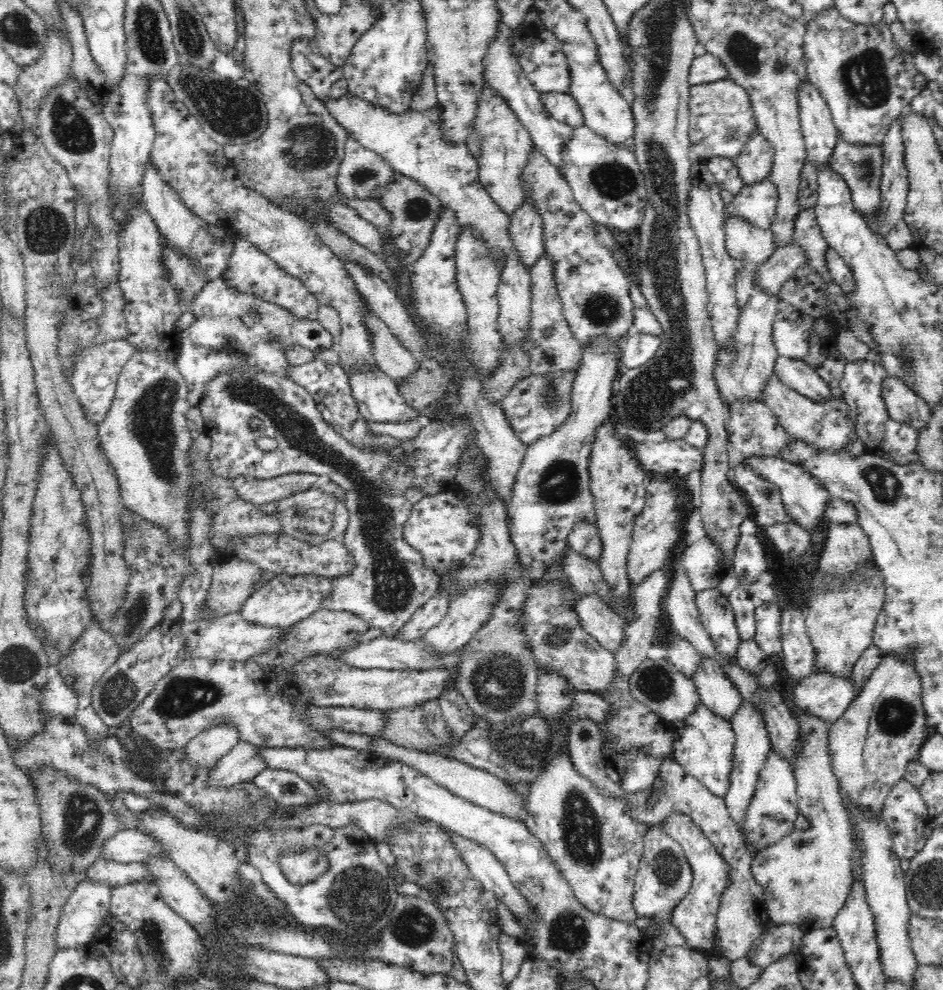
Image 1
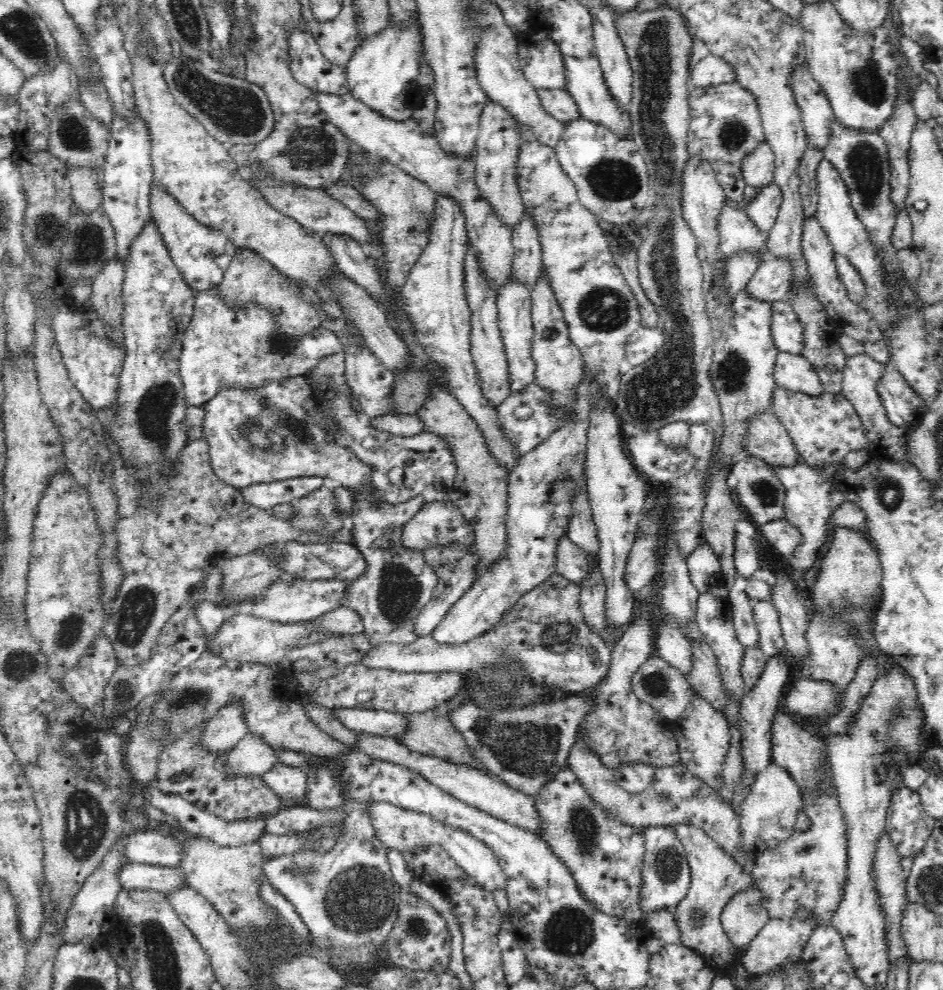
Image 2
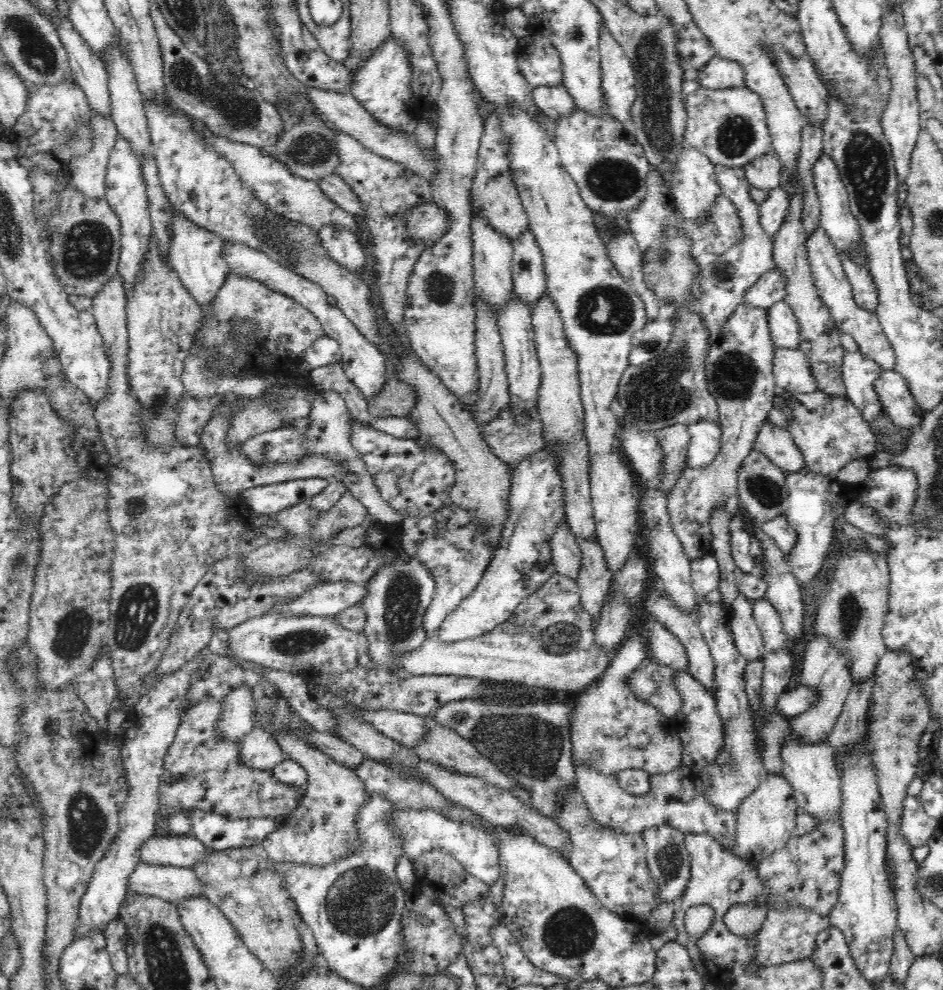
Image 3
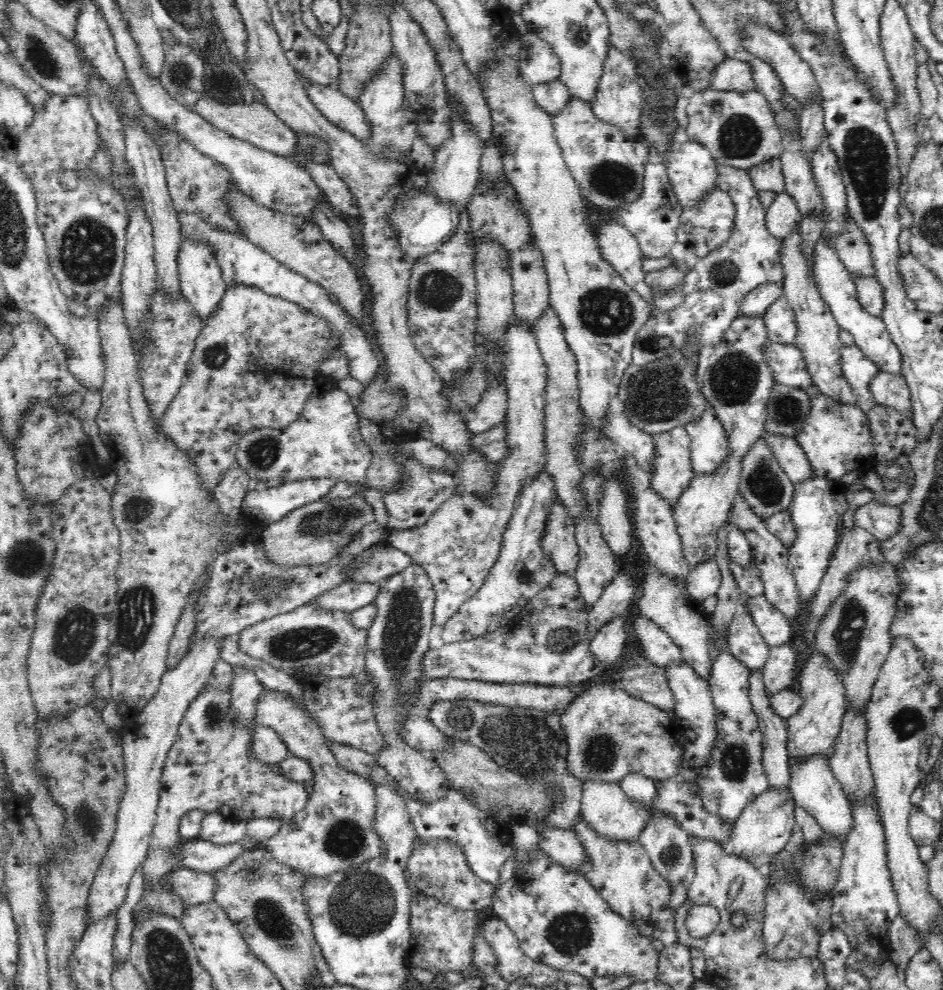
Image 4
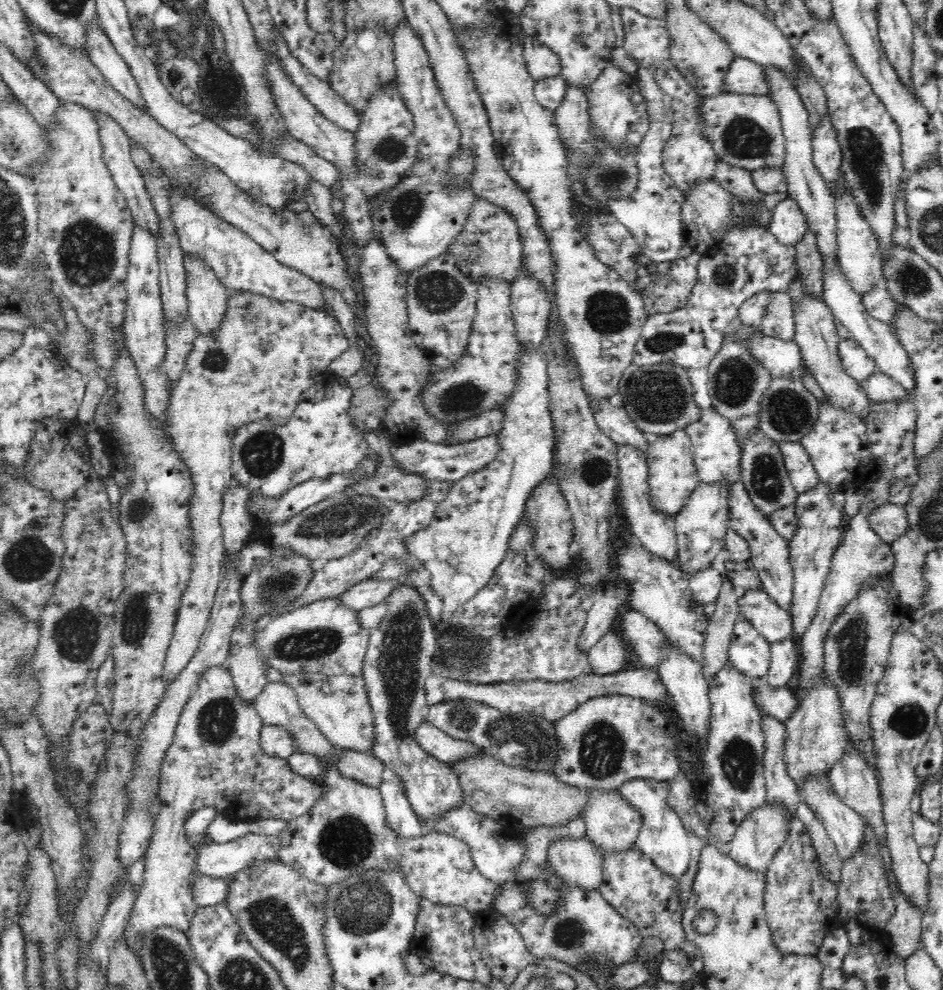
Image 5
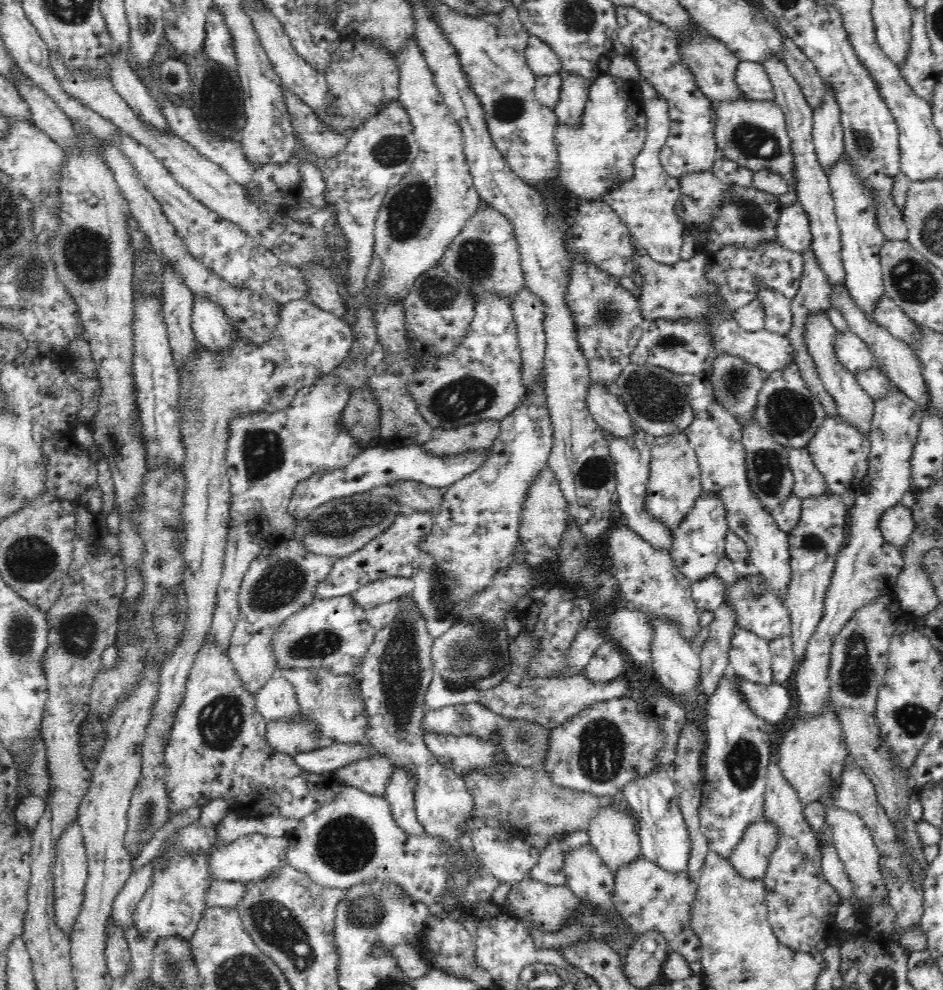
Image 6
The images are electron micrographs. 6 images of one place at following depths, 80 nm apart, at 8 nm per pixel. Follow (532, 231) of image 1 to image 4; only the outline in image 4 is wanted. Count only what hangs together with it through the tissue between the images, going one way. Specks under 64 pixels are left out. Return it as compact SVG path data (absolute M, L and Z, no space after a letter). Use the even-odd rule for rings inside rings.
M532 238L512 254L514 314L530 331L543 312L550 308L550 289L543 254L532 245Z

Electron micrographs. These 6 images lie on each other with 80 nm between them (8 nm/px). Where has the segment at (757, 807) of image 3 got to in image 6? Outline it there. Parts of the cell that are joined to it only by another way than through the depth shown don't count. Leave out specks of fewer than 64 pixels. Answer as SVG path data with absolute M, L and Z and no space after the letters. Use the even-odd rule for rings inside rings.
M764 819L750 823L732 854L730 863L744 879L763 879L780 833L774 823Z

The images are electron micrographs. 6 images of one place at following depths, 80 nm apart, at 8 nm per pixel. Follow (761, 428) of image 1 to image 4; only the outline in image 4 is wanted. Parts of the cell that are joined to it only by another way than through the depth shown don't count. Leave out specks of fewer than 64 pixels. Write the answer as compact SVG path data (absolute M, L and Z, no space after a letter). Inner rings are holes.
M764 432L763 439L775 456L777 463L793 483L799 483L815 476L810 461L803 448L798 444L796 437Z

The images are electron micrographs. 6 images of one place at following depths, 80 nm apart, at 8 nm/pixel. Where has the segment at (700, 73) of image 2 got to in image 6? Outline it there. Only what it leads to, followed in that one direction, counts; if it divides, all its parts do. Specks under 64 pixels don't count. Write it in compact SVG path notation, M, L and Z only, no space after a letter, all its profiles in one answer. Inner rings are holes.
M739 61L735 83L746 99L773 101L775 97L770 77L758 62Z

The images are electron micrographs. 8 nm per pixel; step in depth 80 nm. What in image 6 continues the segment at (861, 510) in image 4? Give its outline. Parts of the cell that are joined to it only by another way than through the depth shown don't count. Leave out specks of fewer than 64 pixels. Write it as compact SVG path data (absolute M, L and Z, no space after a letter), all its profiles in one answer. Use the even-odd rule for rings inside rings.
M898 503L891 506L888 511L884 511L879 520L879 527L883 537L896 548L902 549L908 542L915 527L912 518L912 511Z

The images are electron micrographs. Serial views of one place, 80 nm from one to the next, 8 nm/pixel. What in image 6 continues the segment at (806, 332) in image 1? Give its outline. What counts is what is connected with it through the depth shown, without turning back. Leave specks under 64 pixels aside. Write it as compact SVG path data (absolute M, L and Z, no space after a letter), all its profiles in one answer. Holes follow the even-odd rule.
M762 286L756 292L758 302L762 303L765 312L764 330L787 336L792 328L792 305L791 300L781 292Z

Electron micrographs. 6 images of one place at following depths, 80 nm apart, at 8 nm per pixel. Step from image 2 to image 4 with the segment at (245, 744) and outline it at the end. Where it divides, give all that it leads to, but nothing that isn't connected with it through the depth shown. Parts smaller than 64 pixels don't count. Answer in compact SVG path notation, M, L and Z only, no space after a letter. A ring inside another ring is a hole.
M257 725L252 735L252 749L256 759L266 764L277 764L289 755L288 747L277 736L277 732L267 726Z

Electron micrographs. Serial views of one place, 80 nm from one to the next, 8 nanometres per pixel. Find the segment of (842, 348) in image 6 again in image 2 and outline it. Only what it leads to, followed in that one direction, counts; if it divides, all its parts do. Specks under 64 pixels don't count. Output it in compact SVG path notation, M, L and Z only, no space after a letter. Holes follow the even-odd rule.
M854 354L847 358L843 370L841 393L851 402L862 421L869 442L869 454L874 459L886 459L904 463L908 456L908 442L912 431L906 427L897 427L890 422L882 399L877 391L878 382L886 372L887 366L874 360L871 356Z

